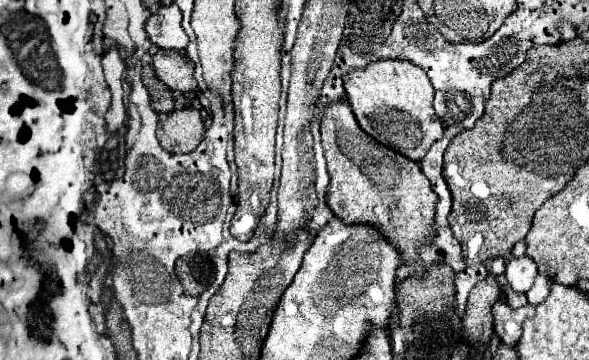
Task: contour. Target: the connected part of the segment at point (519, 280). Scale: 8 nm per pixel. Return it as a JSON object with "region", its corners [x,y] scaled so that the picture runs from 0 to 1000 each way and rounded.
{"region":[[[886,711],[886,717],[869,717],[869,722],[859,733],[859,778],[862,778],[862,789],[866,789],[876,811],[893,817],[893,811],[900,806],[900,794],[907,789],[910,761],[913,761],[910,733],[900,728],[893,711]]]}

